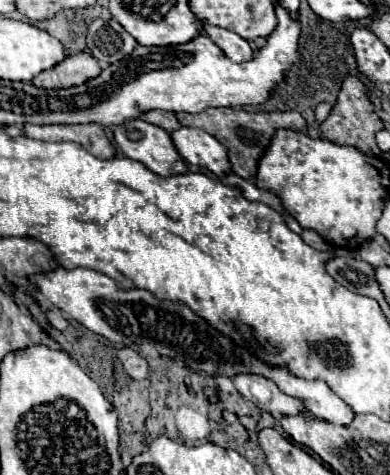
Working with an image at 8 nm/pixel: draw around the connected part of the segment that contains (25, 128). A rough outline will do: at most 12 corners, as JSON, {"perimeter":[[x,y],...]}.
{"perimeter":[[21,125],[41,141],[73,141],[99,159],[115,155],[105,131],[87,125]]}

